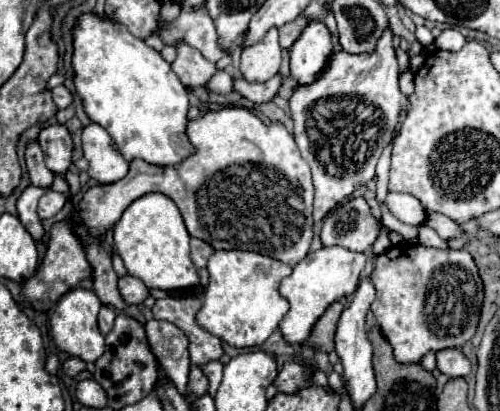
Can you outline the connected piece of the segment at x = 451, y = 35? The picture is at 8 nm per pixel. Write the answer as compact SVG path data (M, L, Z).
M445 29L445 31L441 31L441 35L435 39L435 43L437 43L437 49L459 51L459 49L467 43L467 39L465 39L459 31L455 31L455 29Z

